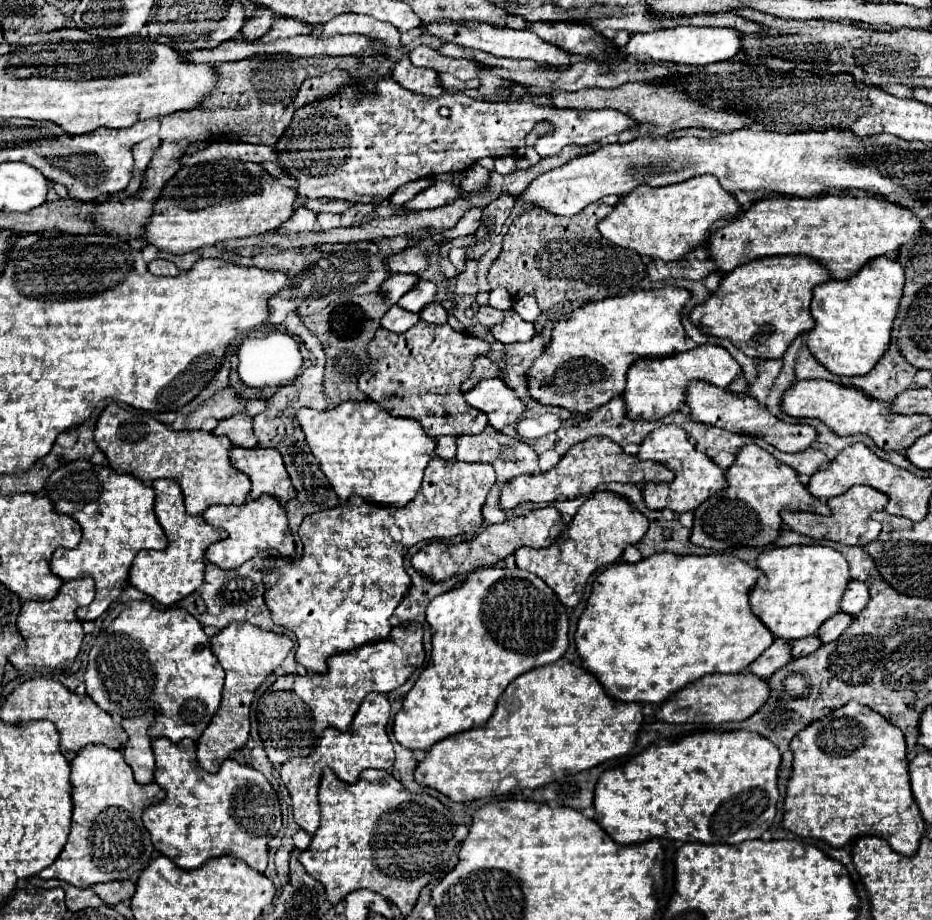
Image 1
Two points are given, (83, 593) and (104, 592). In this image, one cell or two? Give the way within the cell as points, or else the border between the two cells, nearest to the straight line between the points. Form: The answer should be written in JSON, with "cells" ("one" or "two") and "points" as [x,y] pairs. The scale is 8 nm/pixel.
{"cells":"two","points":[[64,581],[78,580],[81,578],[88,577],[91,577],[94,580],[94,600],[87,607],[76,609],[77,618],[82,623]]}

